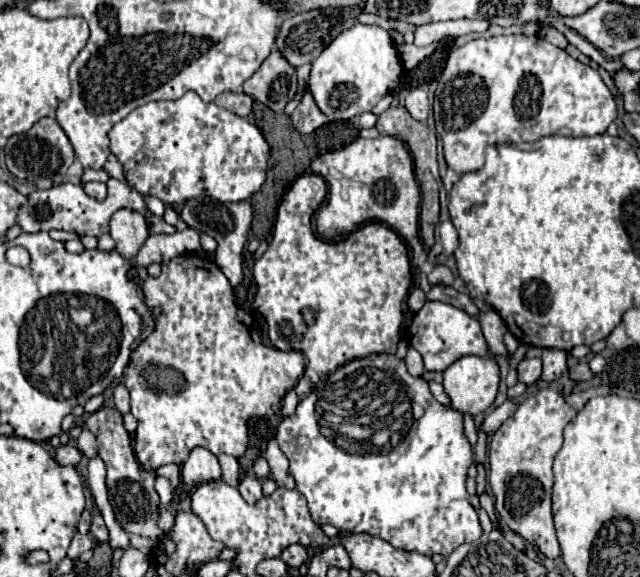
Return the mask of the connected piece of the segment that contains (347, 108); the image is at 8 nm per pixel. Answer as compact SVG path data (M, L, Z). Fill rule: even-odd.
M354 24L350 30L338 34L330 46L314 60L308 90L318 108L332 120L350 120L370 112L380 98L396 88L402 74L398 50L390 34L380 26Z

